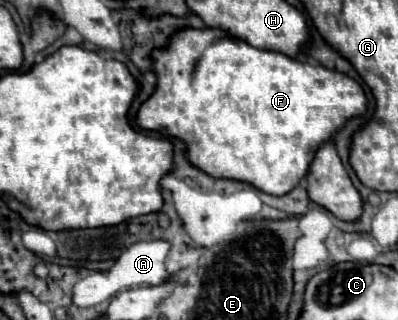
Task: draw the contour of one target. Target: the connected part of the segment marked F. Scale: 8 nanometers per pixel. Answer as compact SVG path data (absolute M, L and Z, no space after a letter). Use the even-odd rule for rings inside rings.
M182 28L170 36L170 42L166 48L154 48L150 58L152 58L152 72L156 74L156 88L150 94L150 98L146 102L142 102L142 106L136 114L136 124L144 130L160 132L166 138L180 138L186 144L186 158L196 168L204 170L208 176L248 182L266 194L274 194L274 196L276 194L288 194L288 190L292 190L292 186L296 186L304 178L304 174L308 172L308 162L312 162L312 154L316 154L316 150L324 142L330 142L332 134L338 128L342 128L348 118L366 112L366 96L364 96L362 86L356 80L348 78L346 74L336 72L336 70L328 70L316 62L288 58L286 54L280 54L280 52L256 50L254 46L248 46L246 42L230 38L230 36L222 34L222 30L216 30L216 28Z

